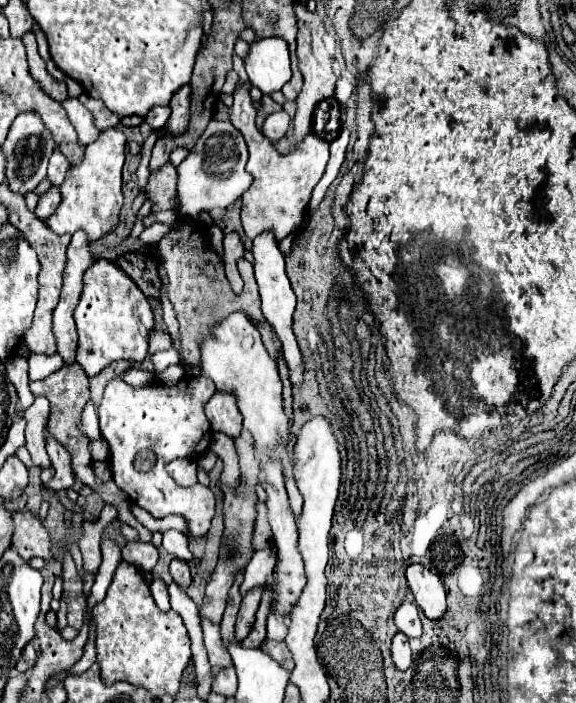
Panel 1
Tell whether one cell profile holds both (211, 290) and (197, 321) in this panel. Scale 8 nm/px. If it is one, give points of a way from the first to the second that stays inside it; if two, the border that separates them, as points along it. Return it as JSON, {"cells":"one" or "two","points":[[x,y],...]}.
{"cells":"one","points":[[202,306]]}

